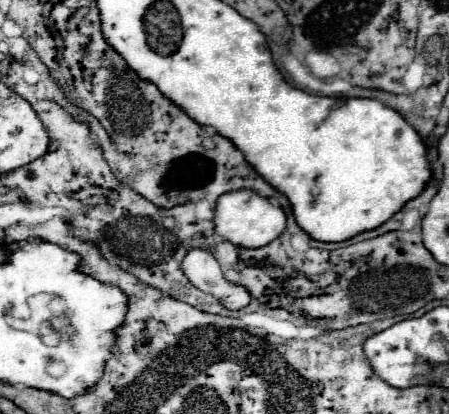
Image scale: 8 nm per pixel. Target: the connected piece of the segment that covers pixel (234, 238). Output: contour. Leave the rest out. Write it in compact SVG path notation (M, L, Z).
M242 189L242 191L228 191L218 199L214 209L214 223L216 233L222 235L222 239L232 241L234 245L240 247L256 249L268 245L286 229L286 213L280 205L274 205L272 199L262 197L250 189Z

